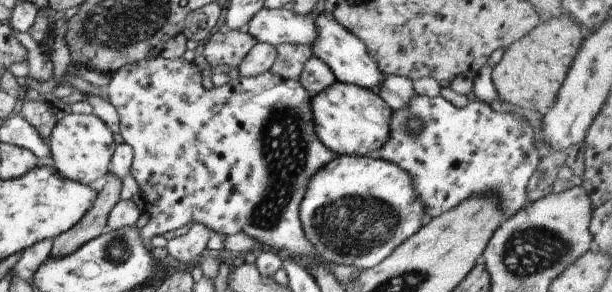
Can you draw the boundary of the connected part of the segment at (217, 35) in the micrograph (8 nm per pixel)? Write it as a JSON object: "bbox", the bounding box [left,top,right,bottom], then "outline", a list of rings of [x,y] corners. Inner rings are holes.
{"bbox":[203,30,256,69],"outline":[[[214,30],[204,45],[203,55],[212,69],[218,64],[238,68],[256,43],[256,38],[243,30]]]}

